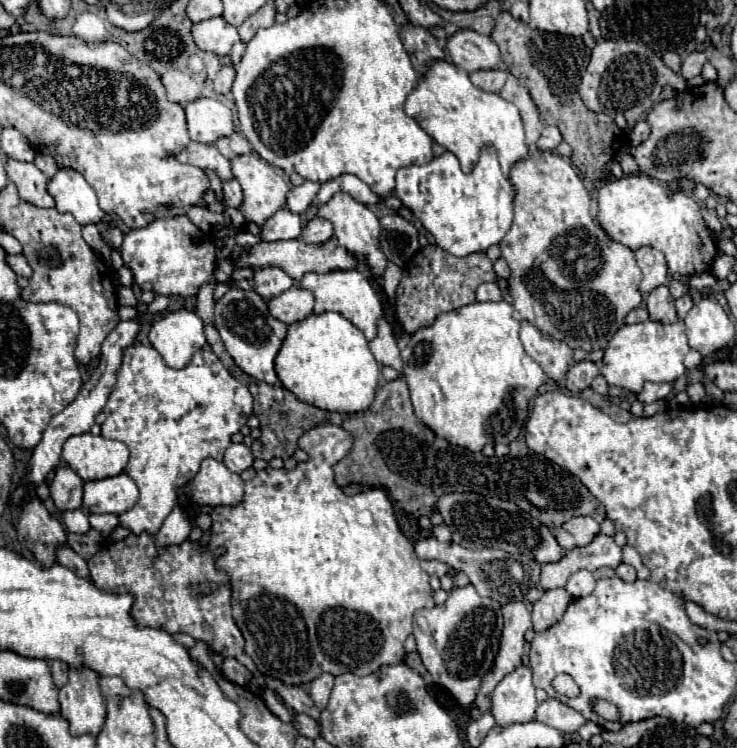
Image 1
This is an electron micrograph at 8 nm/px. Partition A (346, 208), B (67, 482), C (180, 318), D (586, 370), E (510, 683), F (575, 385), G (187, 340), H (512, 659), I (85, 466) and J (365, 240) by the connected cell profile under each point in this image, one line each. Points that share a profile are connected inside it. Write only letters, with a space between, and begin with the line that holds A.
A J
B
C G
D F
E
H
I

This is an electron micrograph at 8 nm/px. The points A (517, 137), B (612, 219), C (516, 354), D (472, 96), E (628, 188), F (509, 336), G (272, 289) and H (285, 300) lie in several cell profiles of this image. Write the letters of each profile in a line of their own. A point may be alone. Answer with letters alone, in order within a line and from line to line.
A D
B E
C F
G
H

